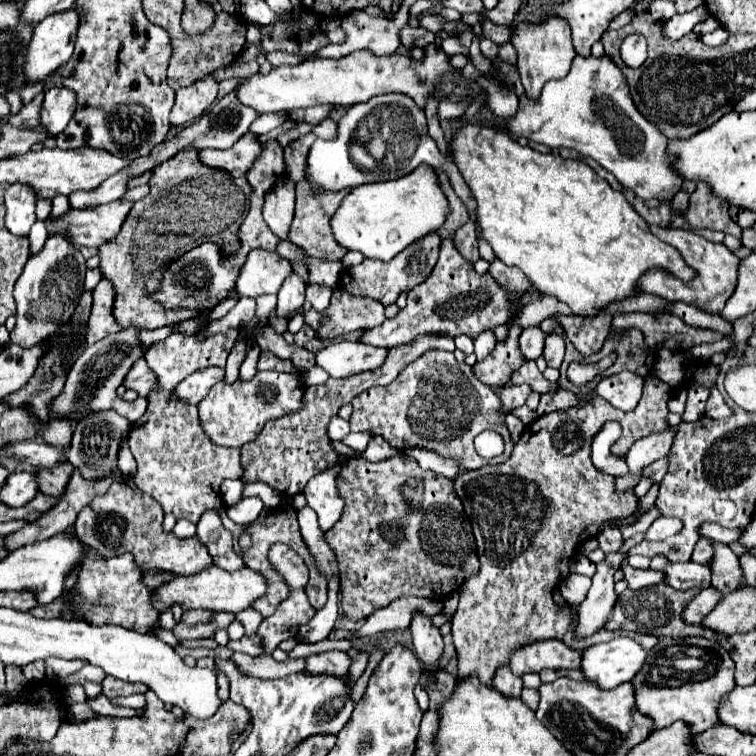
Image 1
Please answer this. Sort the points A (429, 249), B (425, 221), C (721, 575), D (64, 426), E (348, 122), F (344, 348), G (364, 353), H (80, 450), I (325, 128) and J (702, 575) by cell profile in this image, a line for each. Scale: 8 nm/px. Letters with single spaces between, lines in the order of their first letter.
A
B
C
D
E
F G
H
I
J

